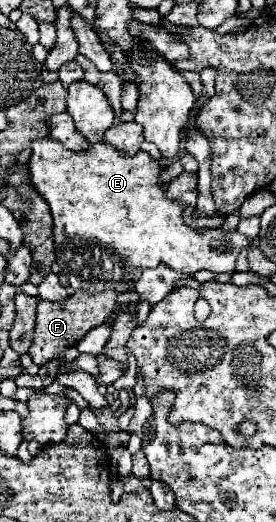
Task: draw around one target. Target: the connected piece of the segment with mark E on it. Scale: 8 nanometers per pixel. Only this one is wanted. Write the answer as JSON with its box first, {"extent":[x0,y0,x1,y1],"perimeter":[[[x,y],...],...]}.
{"extent":[30,138,250,292],"perimeter":[[[42,138],[32,142],[32,158],[30,158],[30,172],[36,190],[44,196],[50,204],[50,212],[54,218],[54,252],[56,264],[68,276],[70,286],[82,292],[102,292],[102,290],[116,290],[116,292],[130,292],[134,282],[142,276],[146,268],[166,264],[176,272],[182,274],[196,274],[198,270],[212,270],[212,272],[236,272],[236,258],[238,254],[250,246],[250,240],[240,232],[224,232],[222,228],[210,228],[202,234],[192,230],[184,224],[182,212],[184,204],[178,200],[168,200],[166,188],[168,182],[160,182],[160,172],[164,170],[156,160],[150,158],[146,152],[138,152],[136,156],[128,158],[114,150],[106,142],[92,144],[90,152],[70,152],[60,142],[52,138]]]}

